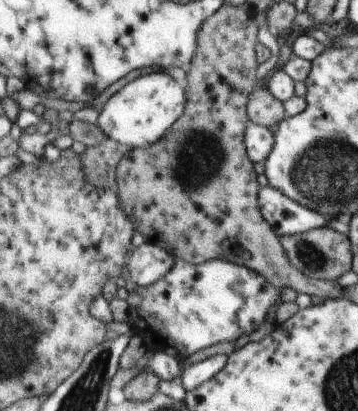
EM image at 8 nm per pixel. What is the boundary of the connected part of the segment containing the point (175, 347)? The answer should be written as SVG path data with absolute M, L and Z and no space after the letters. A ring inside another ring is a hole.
M176 259L176 265L172 267L171 273L165 278L161 278L159 282L153 283L152 286L138 286L133 290L127 297L127 301L130 305L130 321L129 325L134 331L135 335L139 335L144 339L146 347L153 352L160 353L165 352L166 354L176 357L180 361L187 360L192 355L195 355L201 350L212 348L214 345L239 339L241 335L251 335L263 321L267 318L267 313L271 309L271 305L276 303L279 305L281 297L281 289L276 285L268 282L268 279L261 275L259 272L241 264L236 264L231 260L209 260L209 263L192 264L184 259Z

